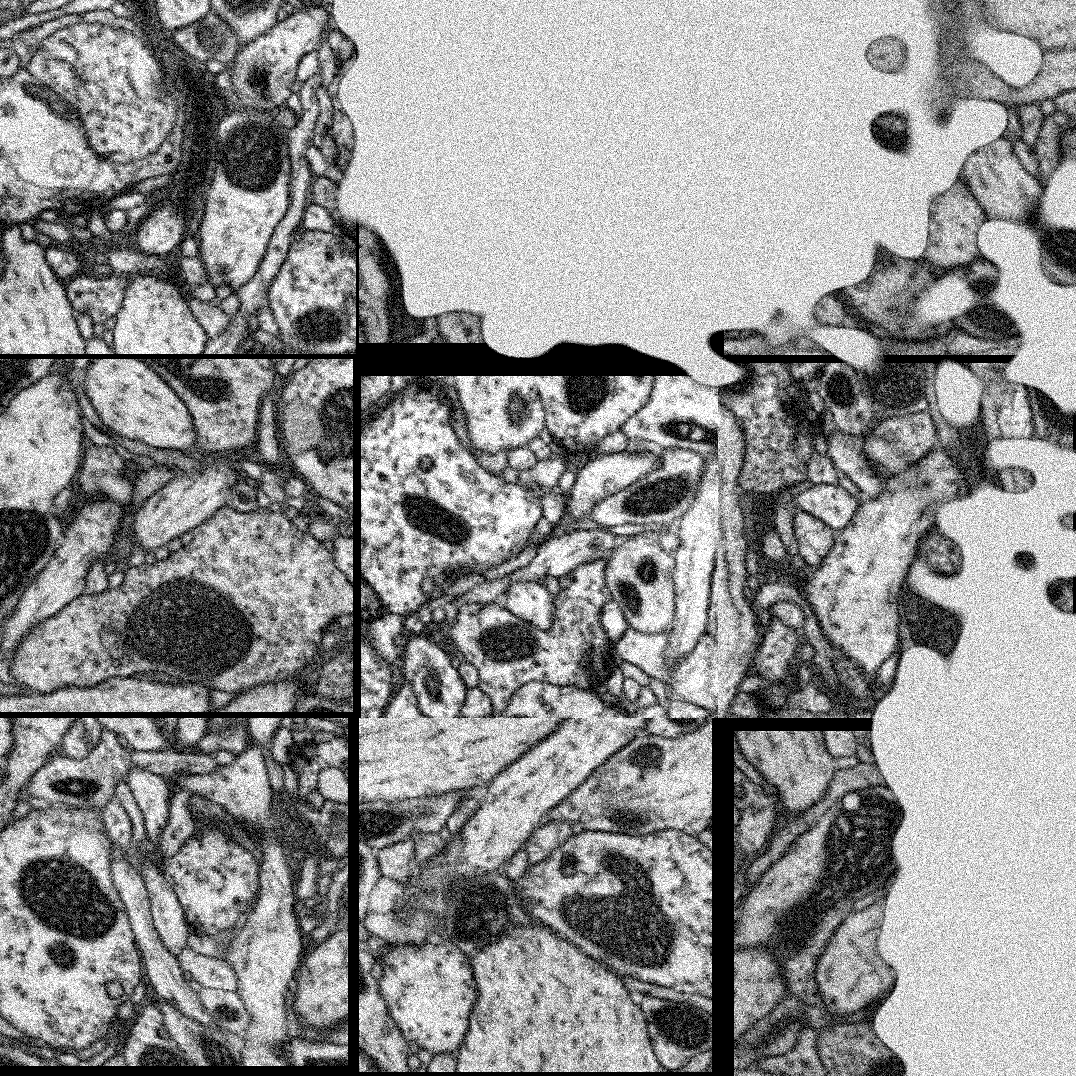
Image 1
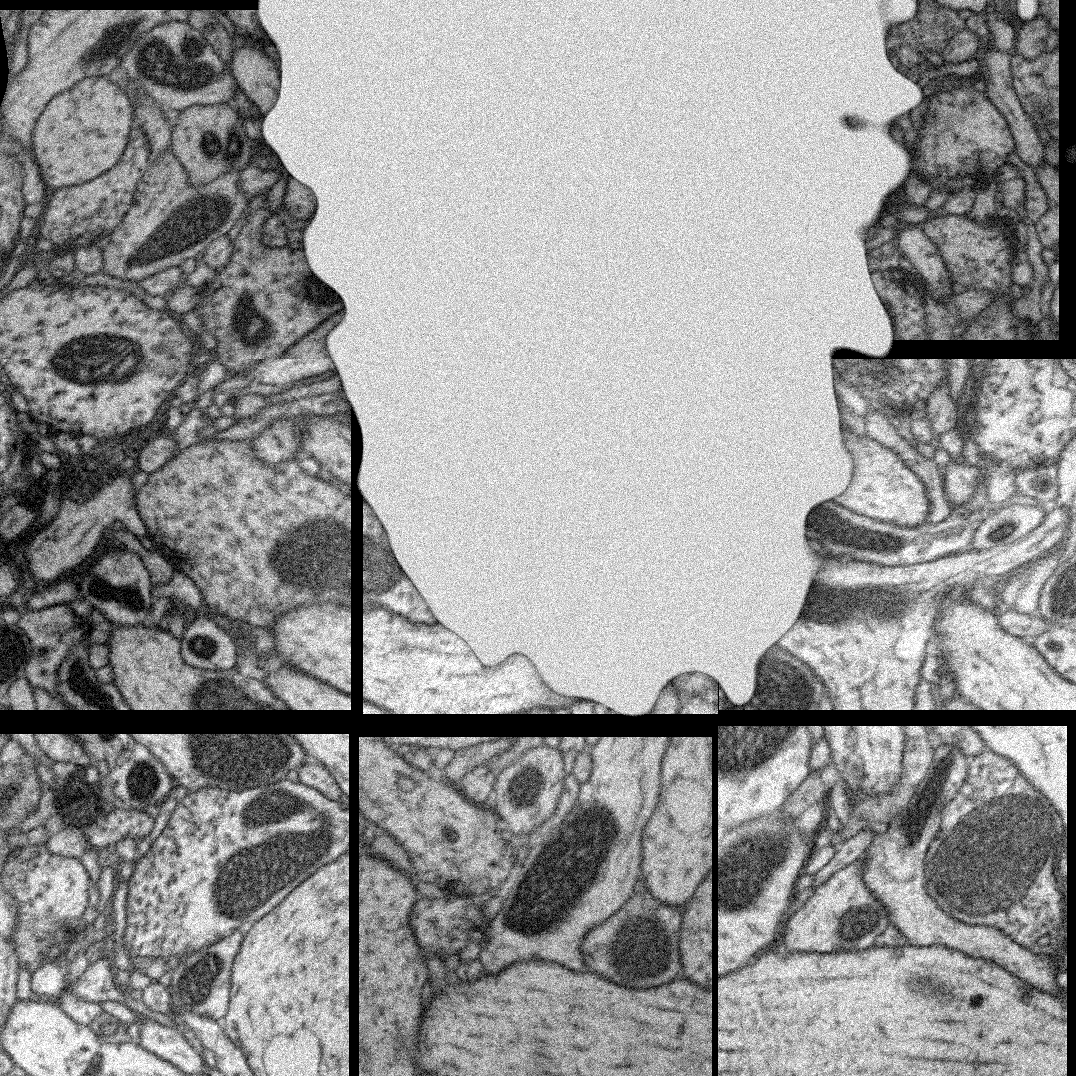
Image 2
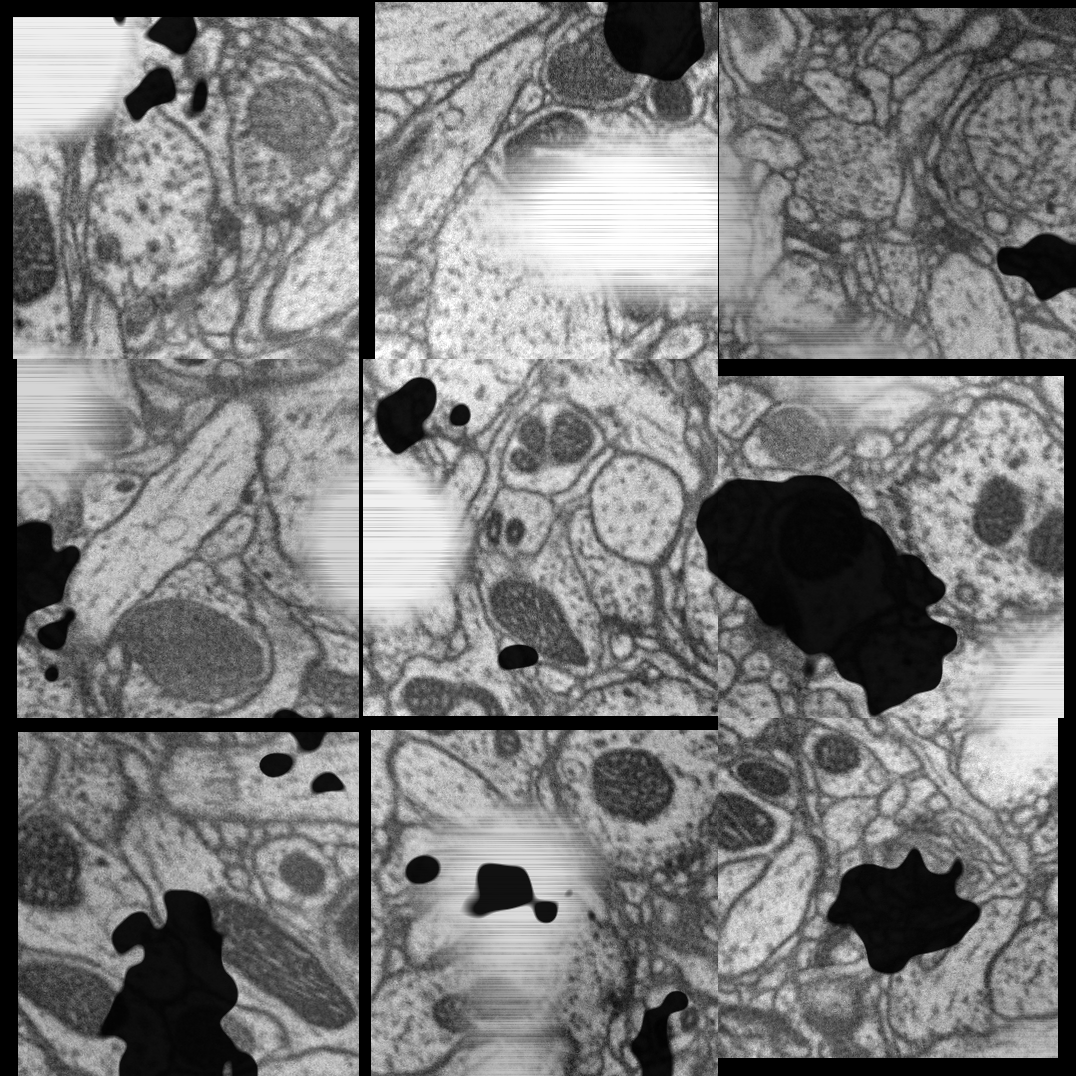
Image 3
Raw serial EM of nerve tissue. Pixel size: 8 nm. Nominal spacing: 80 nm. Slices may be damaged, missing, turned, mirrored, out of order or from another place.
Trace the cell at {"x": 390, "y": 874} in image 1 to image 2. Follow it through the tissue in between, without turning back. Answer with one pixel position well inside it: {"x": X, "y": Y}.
{"x": 477, "y": 784}

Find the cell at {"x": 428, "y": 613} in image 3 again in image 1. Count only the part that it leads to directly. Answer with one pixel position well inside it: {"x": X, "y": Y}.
{"x": 530, "y": 603}

